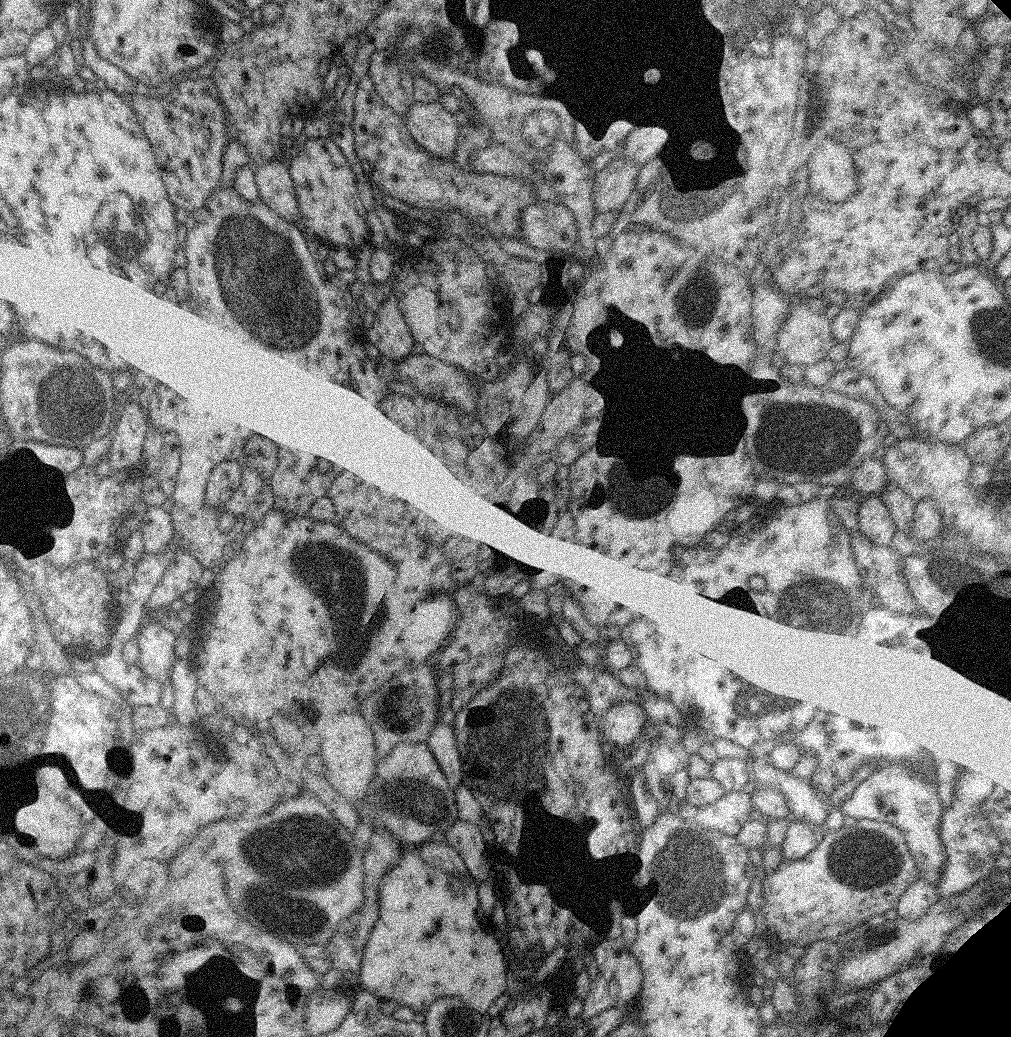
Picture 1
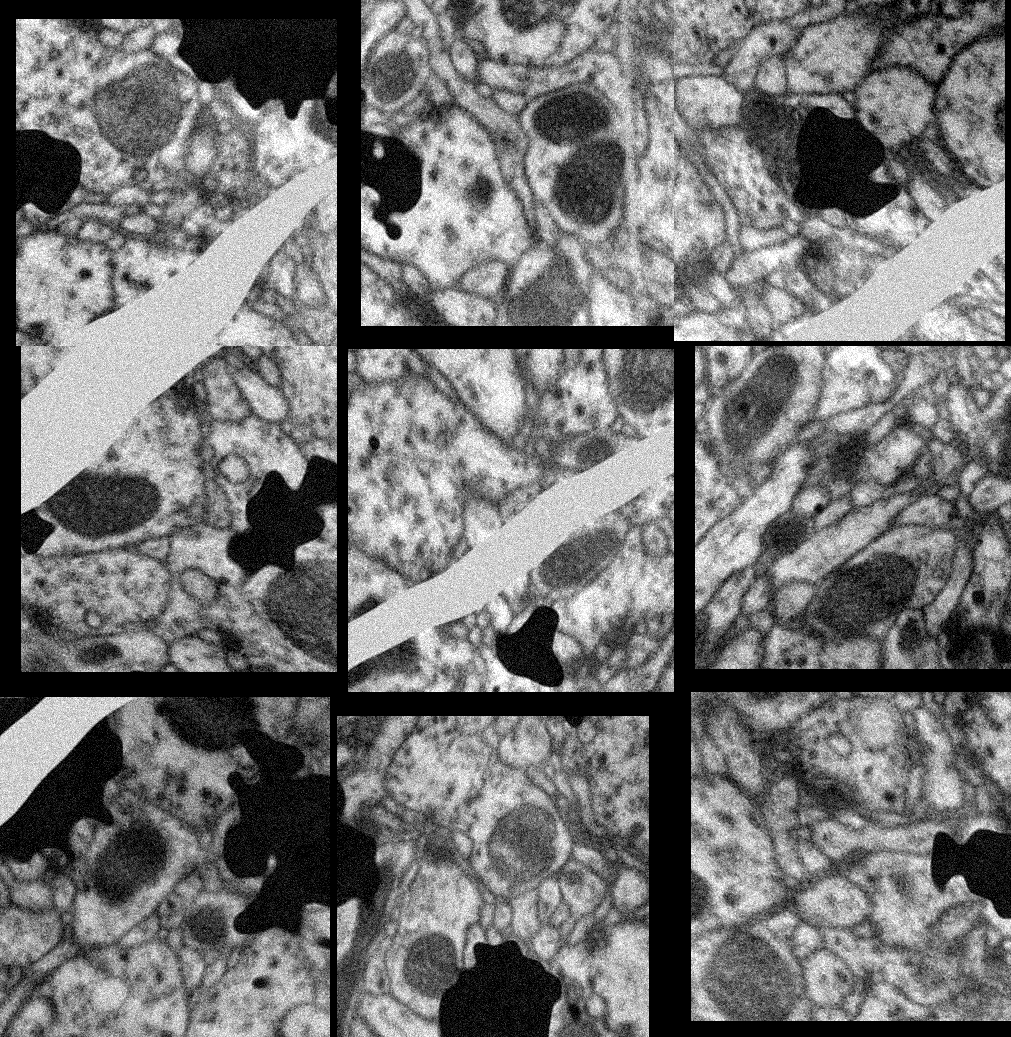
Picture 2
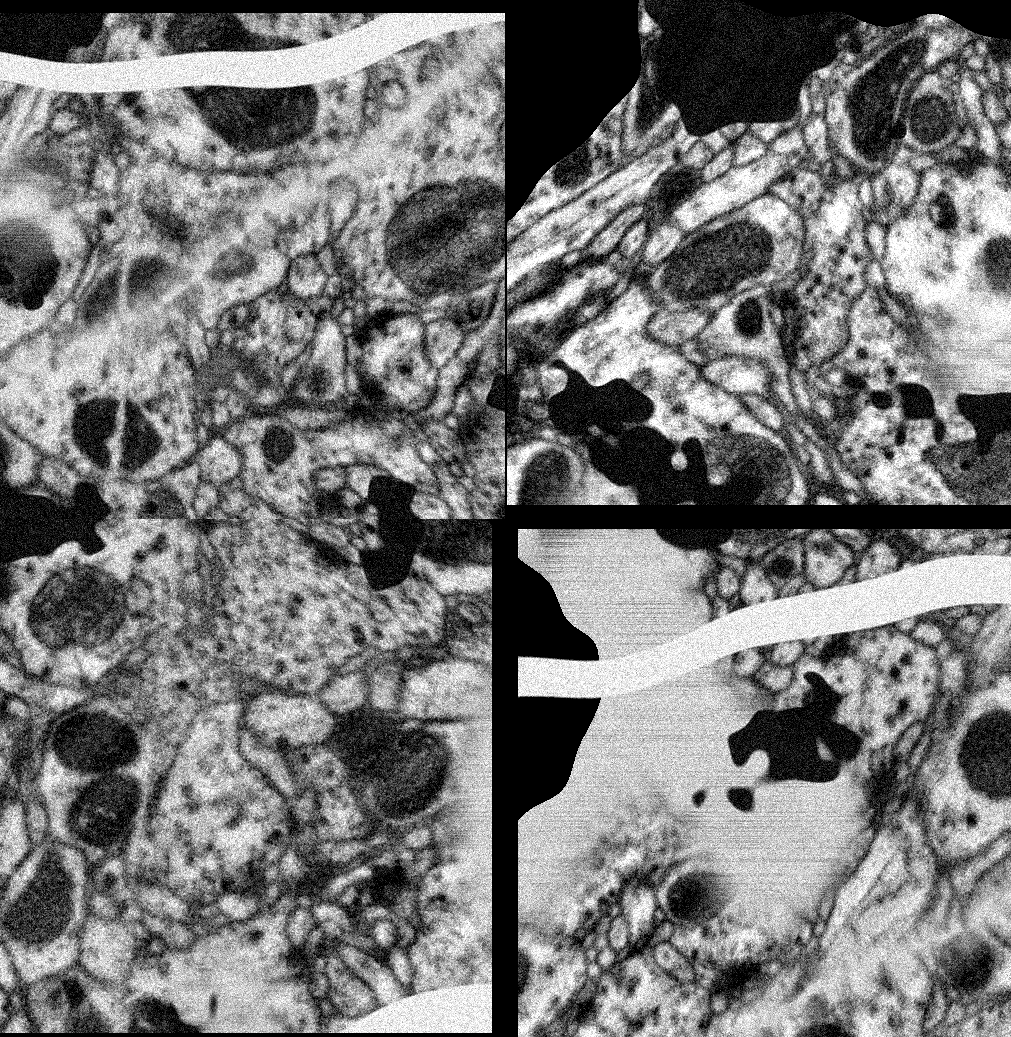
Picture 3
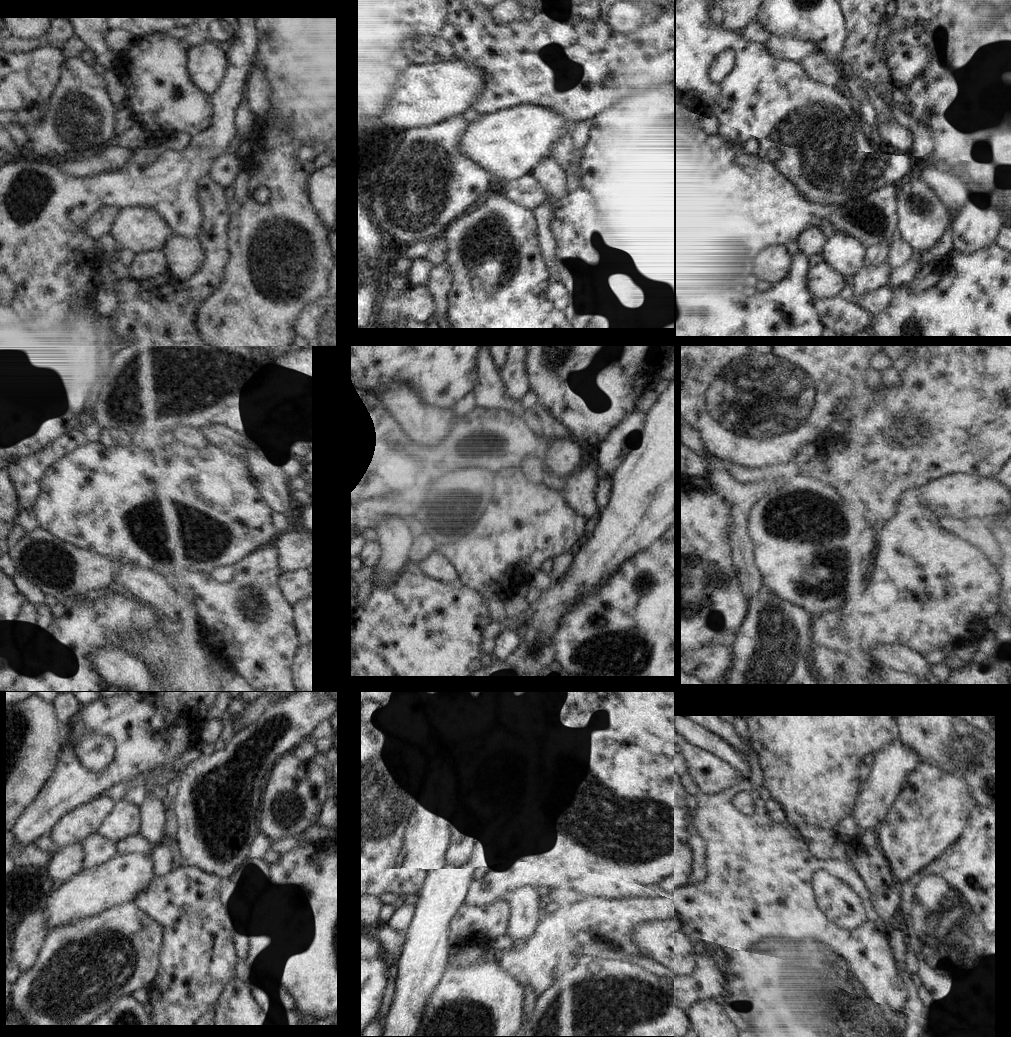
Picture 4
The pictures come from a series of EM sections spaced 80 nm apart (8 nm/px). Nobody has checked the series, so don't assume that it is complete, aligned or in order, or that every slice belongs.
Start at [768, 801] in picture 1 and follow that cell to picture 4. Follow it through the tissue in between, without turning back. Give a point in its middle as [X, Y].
[824, 282]

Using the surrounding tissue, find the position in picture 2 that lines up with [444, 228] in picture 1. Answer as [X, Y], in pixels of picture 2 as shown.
[922, 825]

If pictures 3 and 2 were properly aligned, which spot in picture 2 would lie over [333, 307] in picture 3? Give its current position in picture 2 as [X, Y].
[914, 696]

